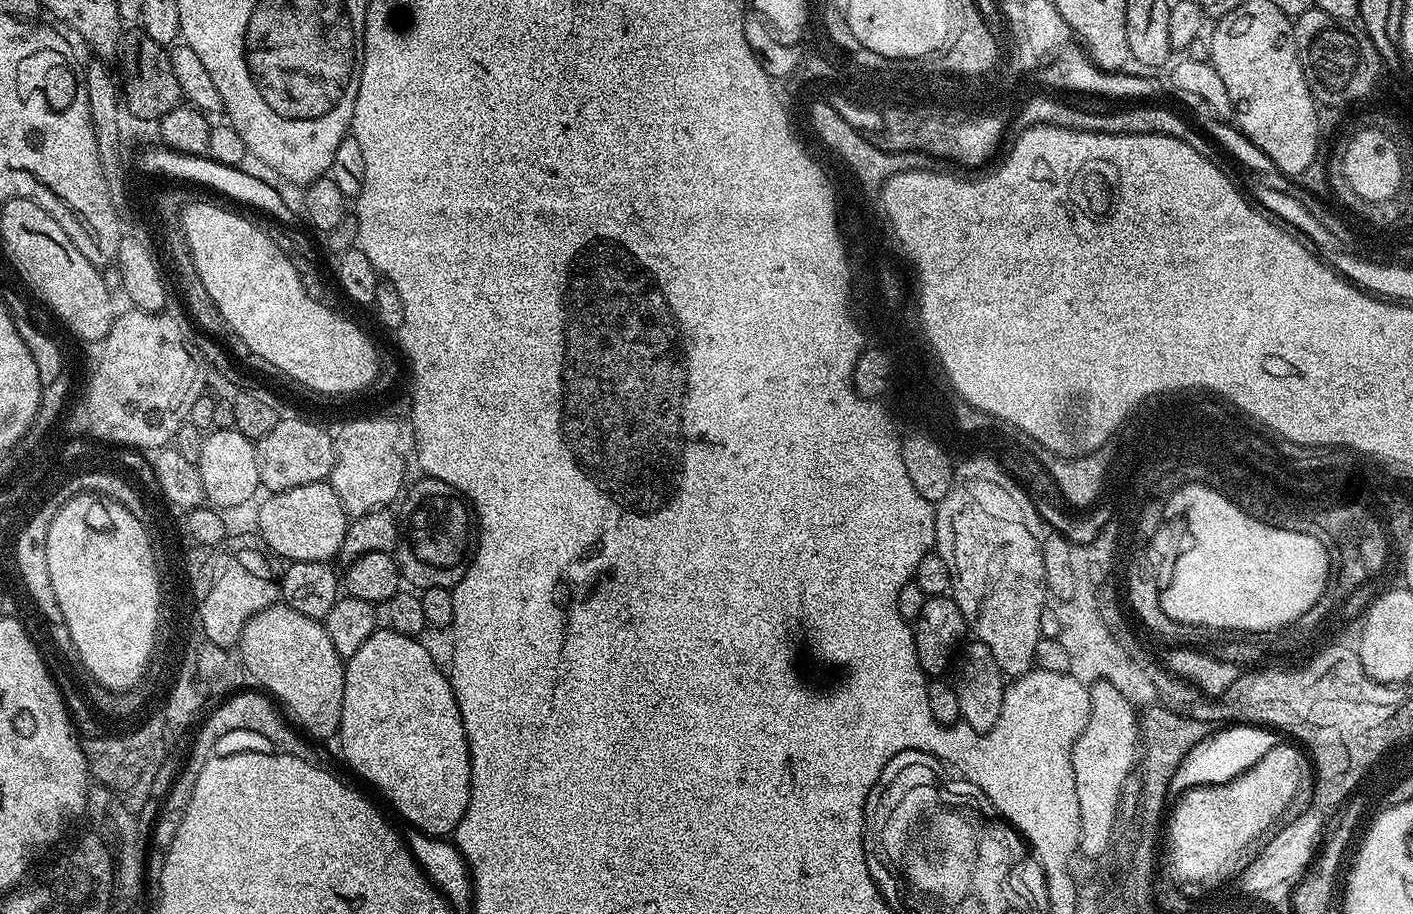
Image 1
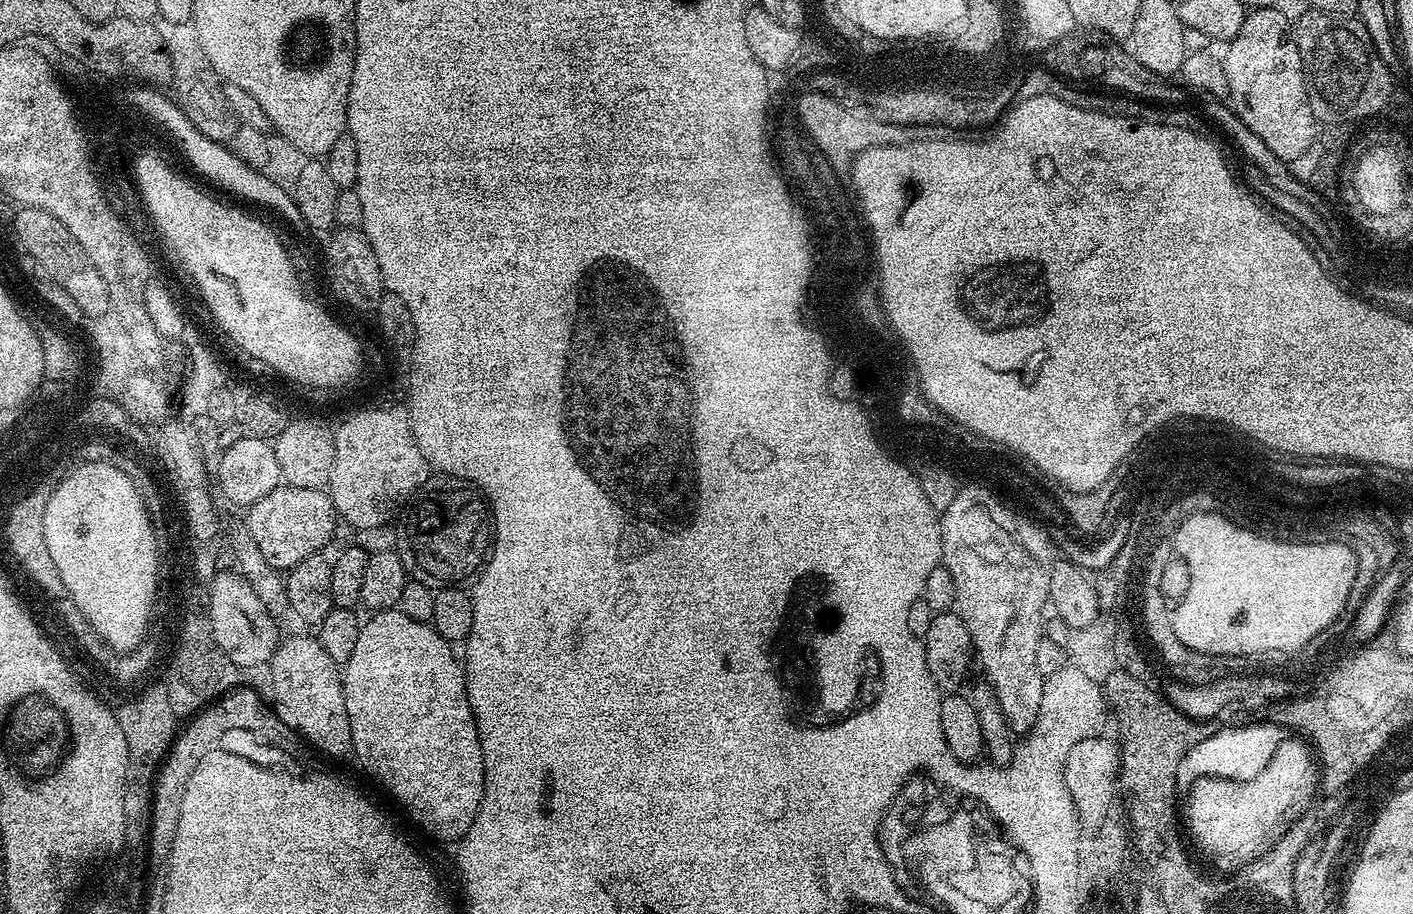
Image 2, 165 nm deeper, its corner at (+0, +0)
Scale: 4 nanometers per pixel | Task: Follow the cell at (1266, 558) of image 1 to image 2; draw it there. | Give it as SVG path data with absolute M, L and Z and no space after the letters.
M1210 515L1196 517L1187 524L1181 537L1187 544L1192 564L1192 588L1190 589L1190 602L1185 602L1183 610L1176 616L1176 632L1180 634L1180 640L1186 646L1190 646L1199 652L1205 652L1211 656L1246 656L1255 658L1263 652L1286 652L1286 654L1299 653L1315 638L1319 632L1324 632L1340 616L1340 611L1348 604L1348 595L1356 588L1356 556L1348 556L1344 548L1275 548L1266 546L1264 540L1256 540L1249 529L1236 527L1228 523L1217 522Z

